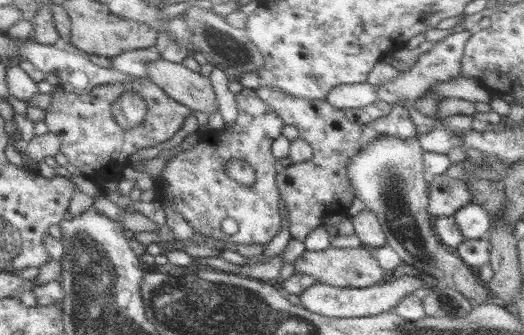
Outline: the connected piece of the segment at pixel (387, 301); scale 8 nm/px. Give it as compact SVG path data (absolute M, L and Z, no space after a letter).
M400 276L394 281L377 286L359 289L336 288L322 283L315 283L307 288L299 297L299 305L312 313L329 318L344 317L372 317L384 312L392 311L393 307L400 302L400 298L406 295L422 295L427 291L426 285L418 277Z

